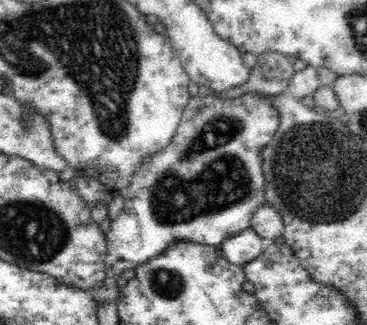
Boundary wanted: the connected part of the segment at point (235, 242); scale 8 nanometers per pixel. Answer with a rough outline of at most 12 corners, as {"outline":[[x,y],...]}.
{"outline":[[247,228],[220,243],[227,260],[243,266],[266,244]]}

